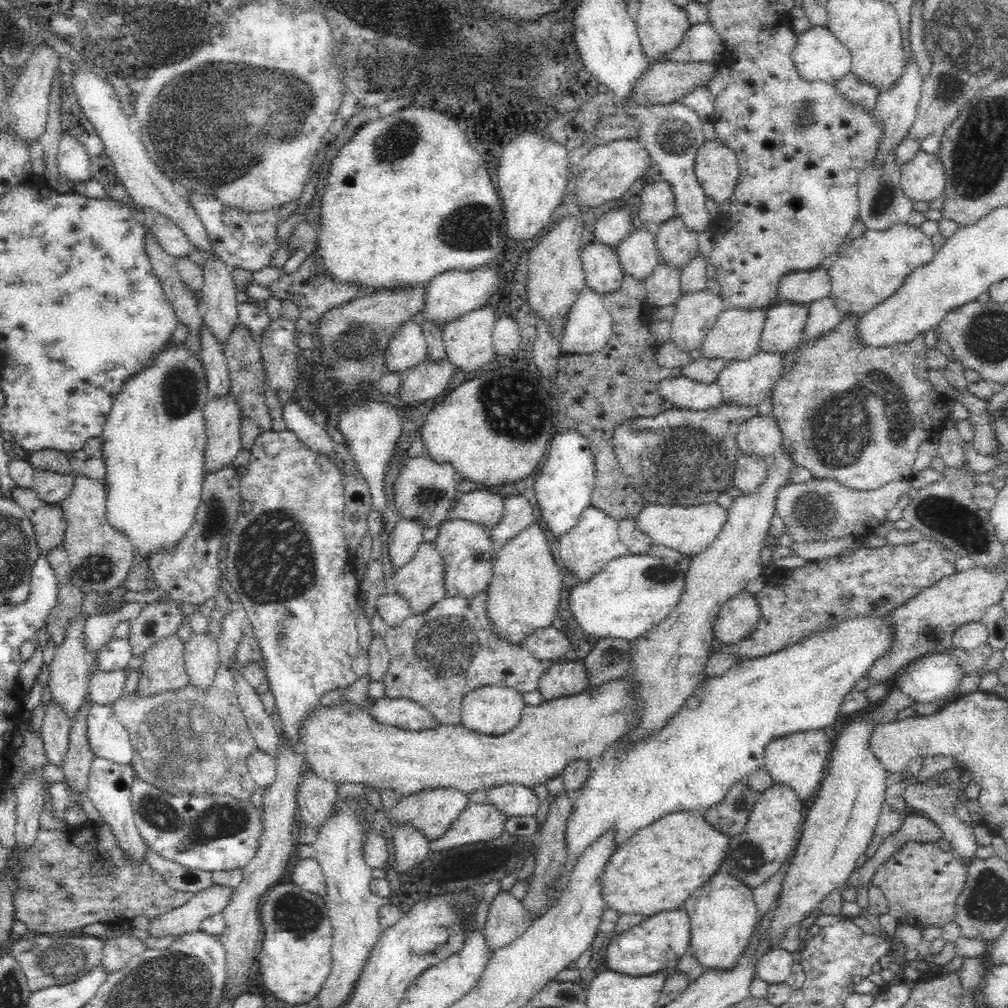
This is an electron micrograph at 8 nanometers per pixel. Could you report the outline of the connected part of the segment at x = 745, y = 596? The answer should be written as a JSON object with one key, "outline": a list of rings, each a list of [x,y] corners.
{"outline":[[[741,590],[723,603],[714,622],[714,636],[732,645],[750,636],[760,622],[760,603],[750,591]]]}

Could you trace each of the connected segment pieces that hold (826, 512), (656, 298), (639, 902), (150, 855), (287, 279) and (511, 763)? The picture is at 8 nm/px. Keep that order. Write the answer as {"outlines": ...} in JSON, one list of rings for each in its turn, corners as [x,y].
{"outlines":[[[[810,477],[801,483],[777,487],[775,513],[782,519],[785,541],[798,544],[827,542],[834,538],[863,540],[886,521],[902,493],[908,493],[911,478],[886,483],[876,490],[854,490],[831,478]]],[[[659,263],[654,272],[645,279],[647,303],[657,308],[675,305],[683,294],[681,270]]],[[[671,813],[657,822],[646,826],[625,844],[610,855],[602,878],[600,878],[600,897],[605,908],[618,914],[641,914],[648,917],[653,914],[682,908],[684,901],[714,876],[714,871],[723,864],[730,837],[718,832],[704,821],[701,813]]],[[[147,844],[146,847],[148,847],[148,850],[145,852],[145,858],[154,867],[154,870],[162,874],[167,886],[194,894],[213,884],[212,872],[173,863],[171,860],[162,857],[158,851],[147,846]]],[[[318,245],[308,254],[308,258],[300,264],[300,267],[291,274],[284,275],[278,283],[270,284],[268,289],[283,300],[290,300],[296,303],[300,308],[300,314],[297,322],[297,330],[301,333],[316,334],[320,331],[320,318],[326,315],[330,310],[339,308],[364,294],[361,291],[360,283],[339,282],[335,280],[326,270],[320,255],[318,255]]],[[[618,677],[612,680],[607,680],[603,682],[601,685],[592,687],[590,685],[586,690],[583,690],[579,693],[574,693],[571,695],[565,695],[562,697],[554,697],[550,700],[544,700],[541,704],[537,706],[533,705],[524,705],[520,718],[516,723],[516,726],[512,728],[512,730],[506,731],[504,734],[499,735],[489,735],[489,734],[482,734],[469,728],[466,728],[462,723],[457,725],[445,725],[439,723],[436,725],[436,728],[428,729],[428,730],[404,730],[398,728],[397,726],[388,726],[384,725],[370,713],[368,713],[367,709],[364,707],[360,707],[360,705],[348,701],[348,699],[340,699],[335,704],[331,706],[326,706],[324,704],[318,704],[315,707],[312,707],[308,712],[307,715],[301,720],[301,725],[299,726],[299,733],[298,733],[298,741],[300,741],[300,752],[302,752],[305,761],[308,762],[309,767],[311,770],[320,778],[328,781],[333,782],[334,784],[343,784],[343,783],[360,783],[366,785],[368,788],[372,789],[392,789],[396,791],[401,796],[408,796],[414,793],[418,793],[422,790],[428,790],[428,788],[446,788],[446,786],[450,786],[451,788],[458,788],[463,792],[468,794],[474,793],[477,790],[490,790],[492,788],[503,786],[503,785],[514,785],[520,784],[524,786],[528,786],[529,788],[534,788],[540,784],[546,784],[546,781],[552,779],[558,774],[562,773],[562,770],[568,766],[568,762],[570,760],[575,760],[580,758],[581,760],[590,761],[594,758],[600,758],[600,754],[608,748],[608,746],[612,746],[612,743],[616,742],[618,739],[624,738],[634,726],[638,726],[640,724],[640,708],[642,708],[642,704],[644,701],[638,697],[638,693],[636,693],[636,683],[634,683],[634,679],[630,679],[630,677],[624,678]]]]}

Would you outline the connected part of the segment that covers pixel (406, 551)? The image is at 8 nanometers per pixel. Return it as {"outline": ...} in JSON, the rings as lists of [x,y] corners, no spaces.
{"outline":[[[402,517],[393,530],[388,532],[386,545],[388,554],[393,562],[394,570],[404,566],[424,542],[426,523],[422,519]]]}

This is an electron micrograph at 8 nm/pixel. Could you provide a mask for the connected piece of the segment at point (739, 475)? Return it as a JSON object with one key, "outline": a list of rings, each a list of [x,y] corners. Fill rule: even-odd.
{"outline":[[[739,453],[736,458],[736,470],[733,474],[733,484],[741,494],[756,494],[764,478],[768,476],[767,459],[761,456],[744,456]]]}

